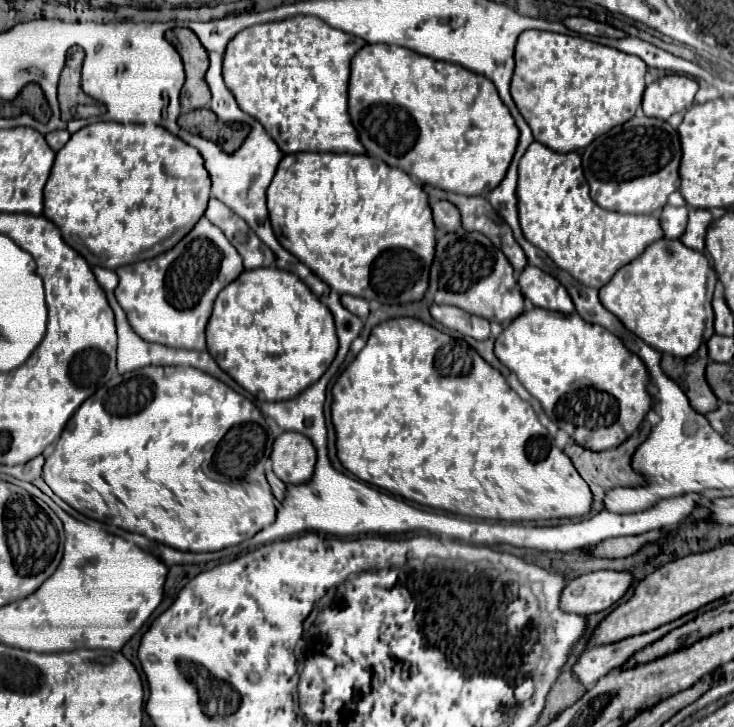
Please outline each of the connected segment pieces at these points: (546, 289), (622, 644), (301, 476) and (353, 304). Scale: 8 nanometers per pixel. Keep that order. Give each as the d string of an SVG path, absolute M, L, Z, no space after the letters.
M526 265L518 285L522 289L522 295L530 299L536 307L548 309L548 311L558 311L558 313L572 313L574 303L566 291L566 287L552 277L550 273L536 269L532 265Z
M696 613L684 615L672 623L666 623L654 631L642 633L642 635L634 635L628 639L622 639L618 643L610 643L610 645L600 645L600 647L592 647L586 649L578 661L572 665L572 675L586 687L590 689L600 677L608 675L610 671L618 669L630 655L634 655L638 649L650 645L652 641L660 639L662 635L666 635L668 631L684 625L686 621L690 621L692 617L696 617Z
M282 433L274 441L272 469L286 485L308 483L314 475L316 449L302 433Z
M342 295L342 303L344 307L348 307L348 311L352 311L354 315L360 315L362 319L366 319L370 313L370 305L366 299L356 299L354 295Z

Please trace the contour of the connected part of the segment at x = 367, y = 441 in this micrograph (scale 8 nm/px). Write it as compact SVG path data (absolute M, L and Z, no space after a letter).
M398 317L384 321L376 325L368 337L366 347L356 355L356 359L346 367L346 371L340 375L332 389L332 423L336 427L336 447L338 447L338 459L342 465L354 473L358 479L376 485L380 489L386 489L394 495L400 495L408 501L450 511L464 517L476 517L476 519L494 519L494 521L540 521L540 519L562 519L562 517L580 517L590 511L592 505L592 493L588 483L578 475L576 467L568 459L568 455L556 447L556 439L548 433L548 429L538 421L532 405L508 385L504 375L496 371L492 365L488 365L476 349L466 345L464 339L454 339L446 333L440 333L436 327L426 325L420 319L414 317Z

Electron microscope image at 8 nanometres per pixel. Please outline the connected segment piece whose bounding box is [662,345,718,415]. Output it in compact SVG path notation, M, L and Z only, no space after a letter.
M702 345L688 359L678 359L678 357L666 355L666 353L662 355L662 371L682 387L682 391L688 395L692 407L702 415L706 415L708 411L718 407L718 399L712 393L712 389L708 387L708 381L704 377L708 363L710 363L710 357L708 357L706 345Z

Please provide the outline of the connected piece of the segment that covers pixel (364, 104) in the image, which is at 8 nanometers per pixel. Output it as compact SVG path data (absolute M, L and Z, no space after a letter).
M380 43L366 45L352 59L348 93L352 123L358 129L366 151L380 157L384 163L414 175L420 183L460 195L486 195L506 177L520 131L508 107L500 101L496 87L482 75L466 71L460 65L434 61L404 47Z

